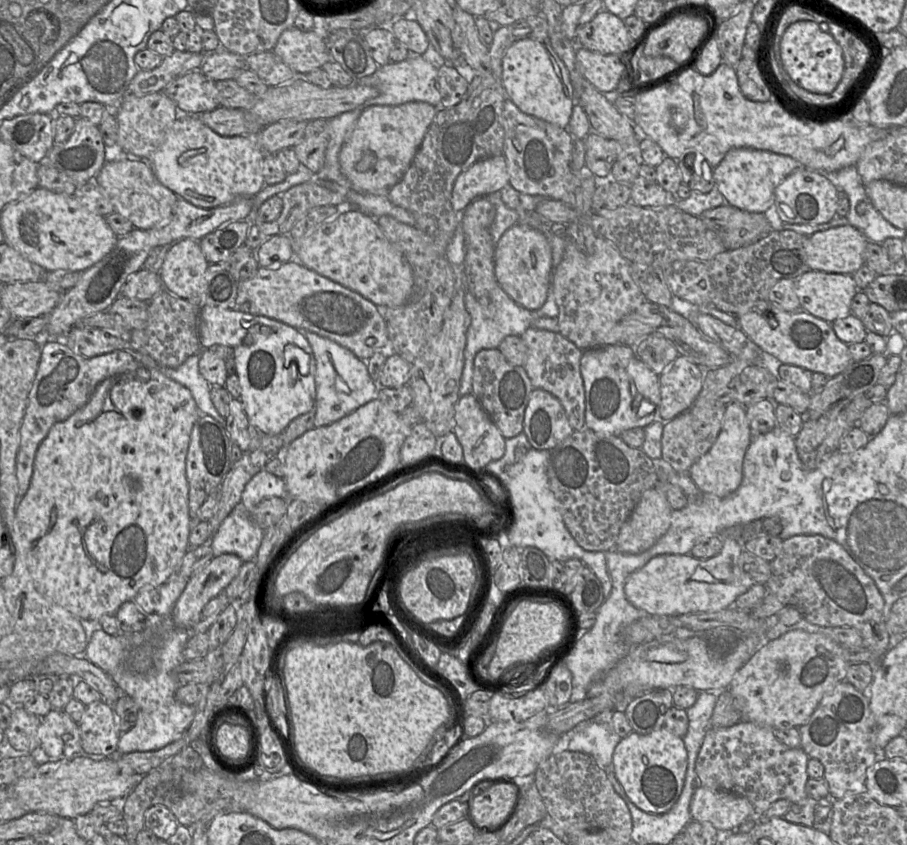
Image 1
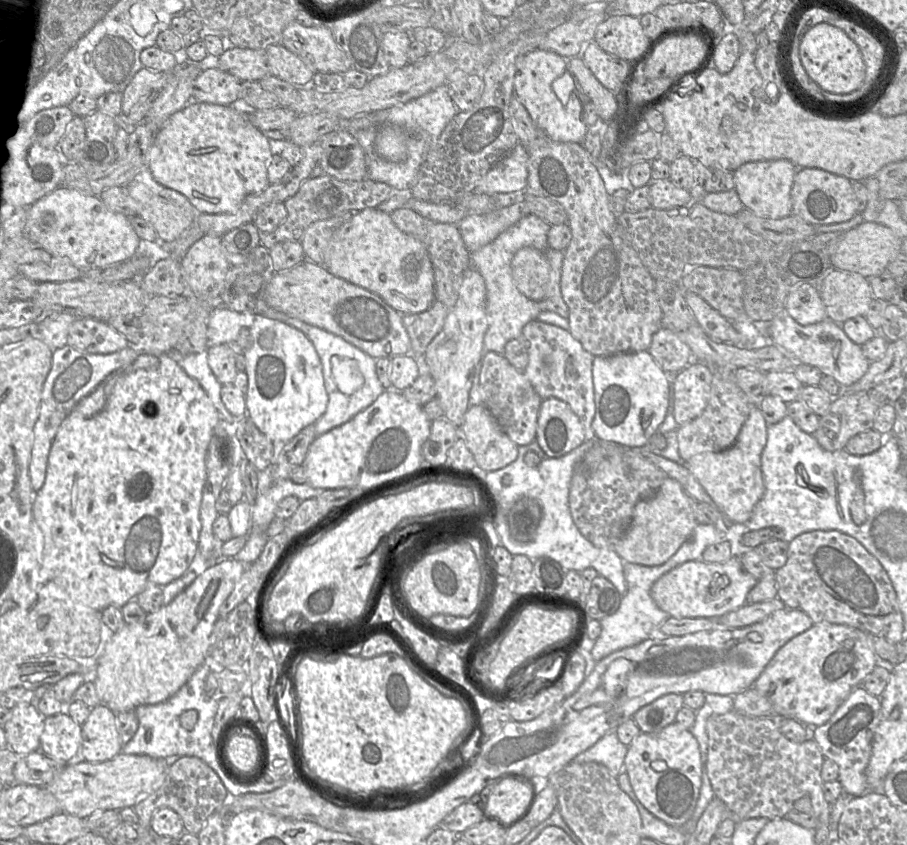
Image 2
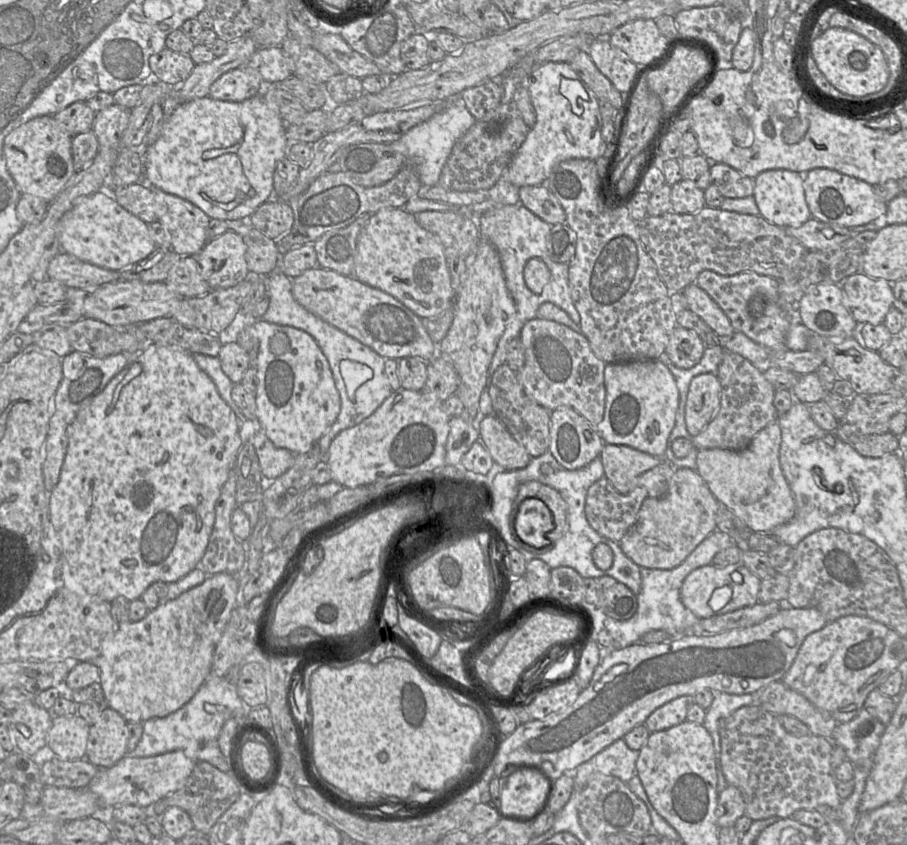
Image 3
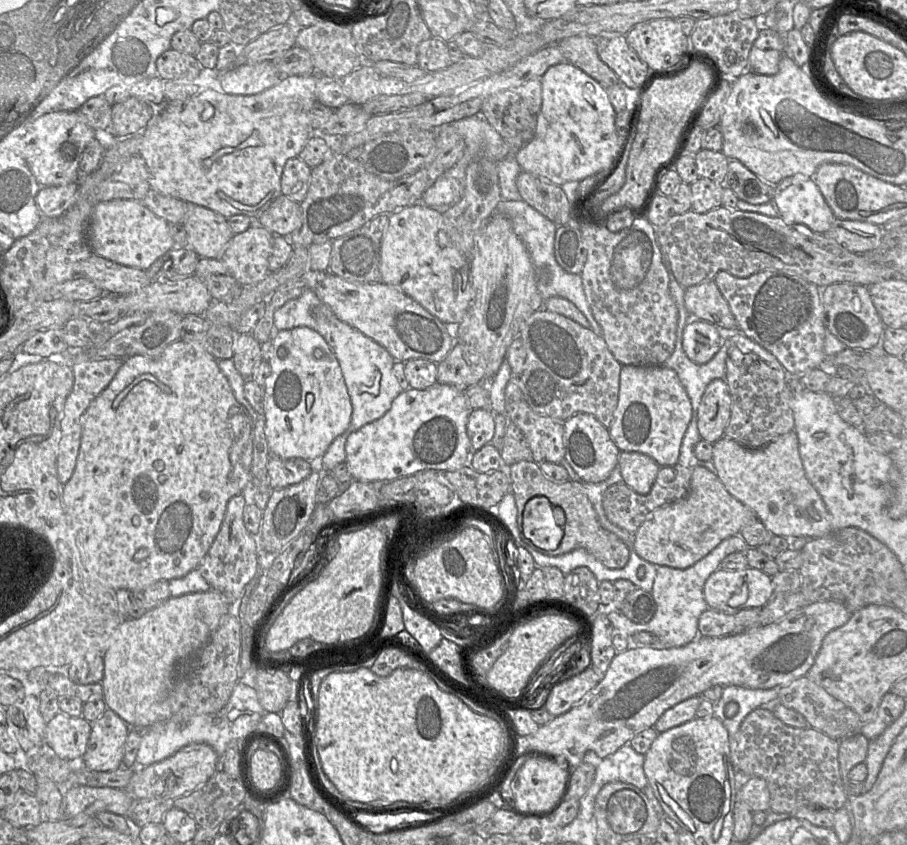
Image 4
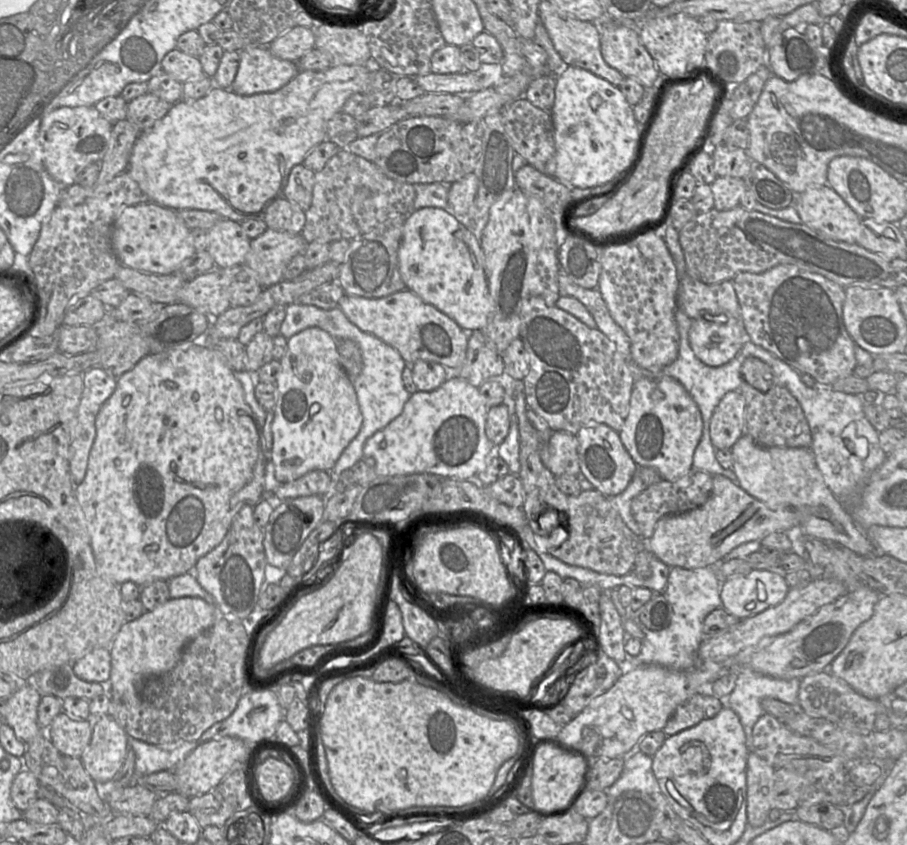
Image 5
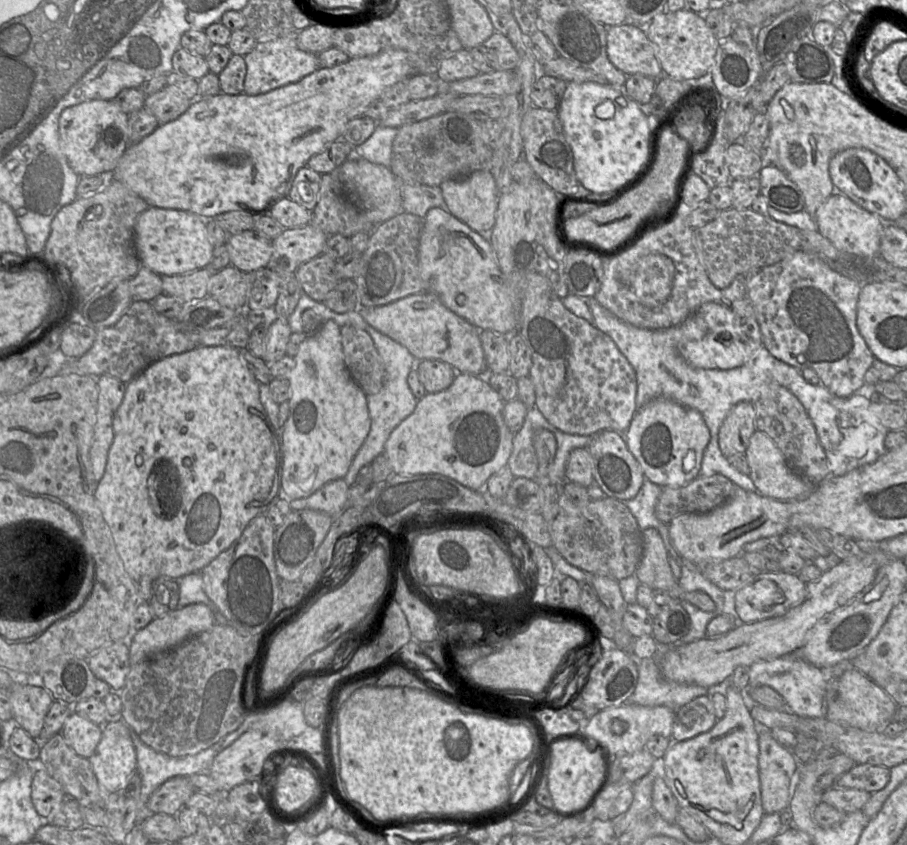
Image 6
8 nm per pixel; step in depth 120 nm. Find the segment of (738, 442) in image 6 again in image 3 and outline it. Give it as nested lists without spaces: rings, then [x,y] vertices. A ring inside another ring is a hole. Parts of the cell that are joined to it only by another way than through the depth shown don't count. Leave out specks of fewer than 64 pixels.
[[[713,373],[695,376],[685,403],[685,423],[689,435],[699,434],[711,421],[720,405],[721,386]]]

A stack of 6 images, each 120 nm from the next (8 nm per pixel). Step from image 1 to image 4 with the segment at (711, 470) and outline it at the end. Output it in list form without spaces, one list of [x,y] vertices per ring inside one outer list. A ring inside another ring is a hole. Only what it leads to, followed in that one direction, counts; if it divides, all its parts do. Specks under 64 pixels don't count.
[[[794,431],[759,449],[746,448],[722,437],[713,443],[711,462],[726,490],[750,508],[774,536],[813,539],[835,531],[831,514],[806,477]]]

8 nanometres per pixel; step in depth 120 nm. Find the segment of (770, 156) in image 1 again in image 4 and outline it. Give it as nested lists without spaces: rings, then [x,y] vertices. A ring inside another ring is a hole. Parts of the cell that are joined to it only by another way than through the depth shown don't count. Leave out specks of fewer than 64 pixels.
[[[804,175],[777,184],[773,203],[784,222],[804,225],[815,233],[826,233],[837,220],[813,178]]]

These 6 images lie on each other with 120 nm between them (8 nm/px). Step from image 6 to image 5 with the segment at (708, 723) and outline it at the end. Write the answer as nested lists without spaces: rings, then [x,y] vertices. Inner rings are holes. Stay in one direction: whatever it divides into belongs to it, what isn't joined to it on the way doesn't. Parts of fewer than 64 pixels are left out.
[[[695,694],[676,708],[662,731],[666,736],[671,736],[697,725],[703,719],[704,695]]]

